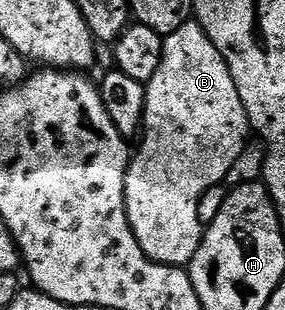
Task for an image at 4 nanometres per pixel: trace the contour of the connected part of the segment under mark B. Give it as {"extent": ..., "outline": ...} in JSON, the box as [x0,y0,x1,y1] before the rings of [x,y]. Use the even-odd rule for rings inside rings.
{"extent":[126,22,250,266],"outline":[[[189,22],[178,27],[174,33],[164,37],[164,49],[162,50],[162,66],[158,66],[158,74],[146,85],[144,93],[144,119],[142,121],[142,135],[139,137],[140,149],[135,149],[128,165],[128,177],[126,178],[126,210],[128,211],[128,221],[142,246],[144,253],[154,262],[159,264],[175,264],[177,266],[187,266],[192,263],[194,254],[198,246],[204,241],[205,221],[200,221],[200,203],[204,200],[204,195],[211,188],[216,188],[232,172],[232,167],[240,160],[240,155],[244,152],[244,147],[248,144],[250,137],[250,125],[248,115],[242,106],[242,98],[238,98],[238,86],[234,86],[234,78],[214,42],[202,30],[202,26],[195,22]]]}

